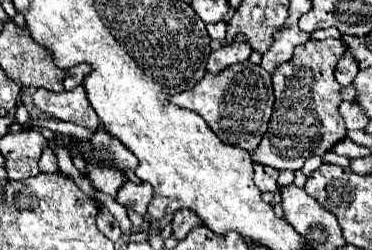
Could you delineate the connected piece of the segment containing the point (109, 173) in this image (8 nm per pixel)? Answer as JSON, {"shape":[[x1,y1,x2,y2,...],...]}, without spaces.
{"shape":[[88,164,88,178,94,184,94,188,110,194,114,198,118,186,122,186,122,180,126,180,124,174,118,174,114,168,102,168,102,166,90,166]]}

